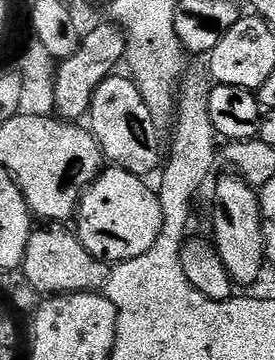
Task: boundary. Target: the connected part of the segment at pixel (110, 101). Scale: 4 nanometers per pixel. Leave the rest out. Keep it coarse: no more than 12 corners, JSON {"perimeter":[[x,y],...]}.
{"perimeter":[[111,75],[88,128],[110,166],[162,168],[158,118],[143,89]]}

